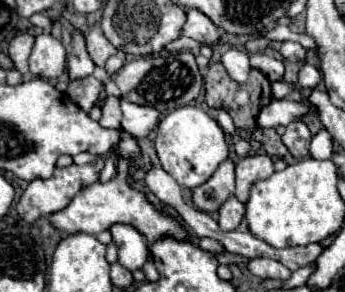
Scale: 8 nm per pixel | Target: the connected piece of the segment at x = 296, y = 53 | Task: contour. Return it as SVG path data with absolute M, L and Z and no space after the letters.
M285 41L279 51L281 51L281 55L283 55L285 59L289 59L289 61L303 61L303 59L305 59L305 49L303 49L301 45L293 43L293 41Z

